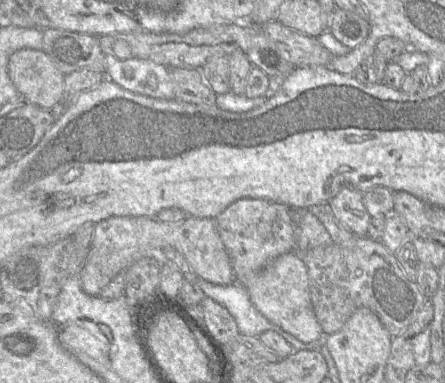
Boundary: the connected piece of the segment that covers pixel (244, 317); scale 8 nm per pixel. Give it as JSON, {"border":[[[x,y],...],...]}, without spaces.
{"border":[[[197,277],[197,283],[205,296],[225,307],[236,321],[239,333],[259,337],[263,332],[272,330],[280,334],[295,350],[317,350],[325,344],[325,337],[314,342],[303,343],[279,326],[265,318],[251,303],[248,290],[234,282],[217,285]]]}

